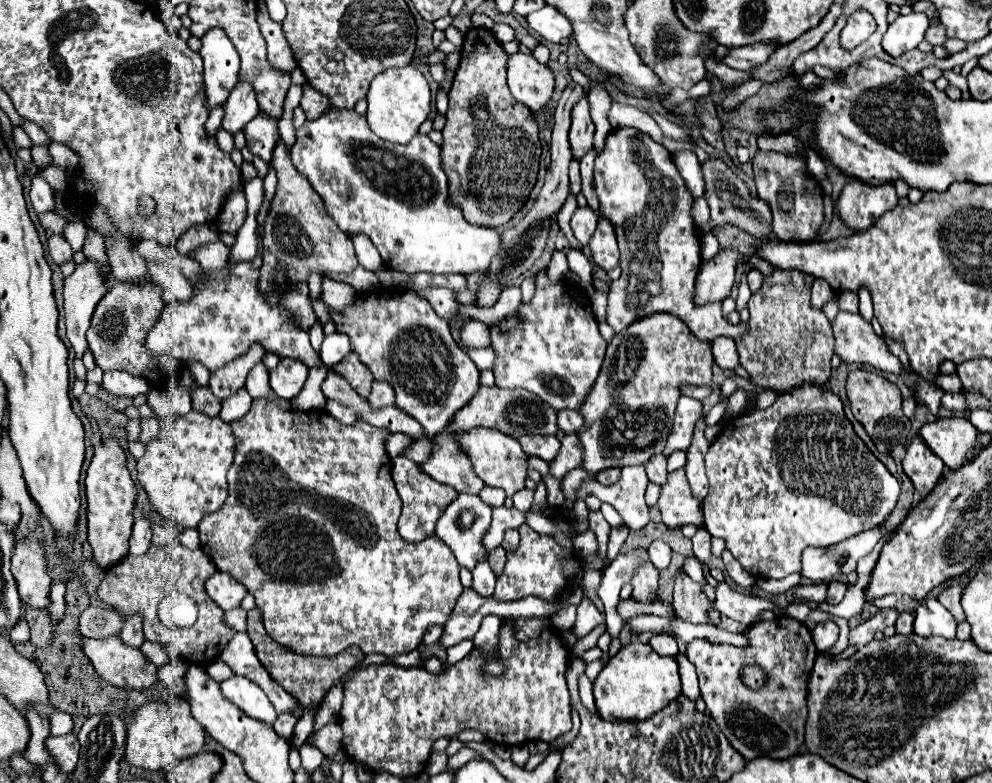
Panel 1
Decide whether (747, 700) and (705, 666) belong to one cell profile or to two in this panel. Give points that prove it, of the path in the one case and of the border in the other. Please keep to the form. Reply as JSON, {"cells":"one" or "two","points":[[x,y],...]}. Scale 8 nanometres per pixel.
{"cells":"one","points":[[731,672]]}

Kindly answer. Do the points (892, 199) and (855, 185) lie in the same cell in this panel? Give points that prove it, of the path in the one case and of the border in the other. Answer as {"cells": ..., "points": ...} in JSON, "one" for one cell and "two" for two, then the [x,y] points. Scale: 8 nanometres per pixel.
{"cells":"one","points":[[875,193]]}

